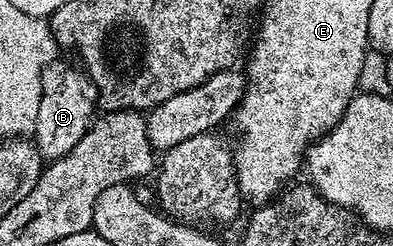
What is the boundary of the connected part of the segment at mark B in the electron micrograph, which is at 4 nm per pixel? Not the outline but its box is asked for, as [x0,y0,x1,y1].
[32,59,99,162]

